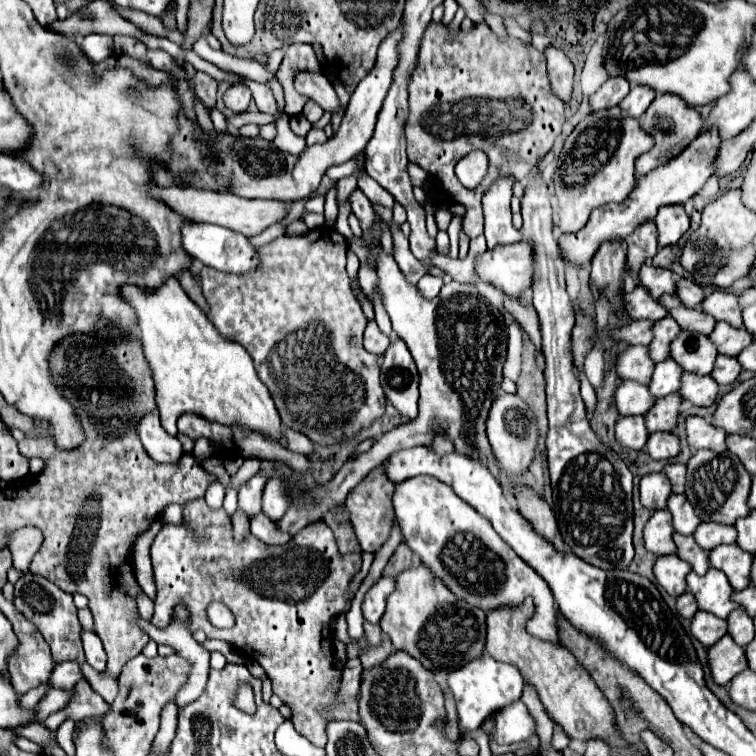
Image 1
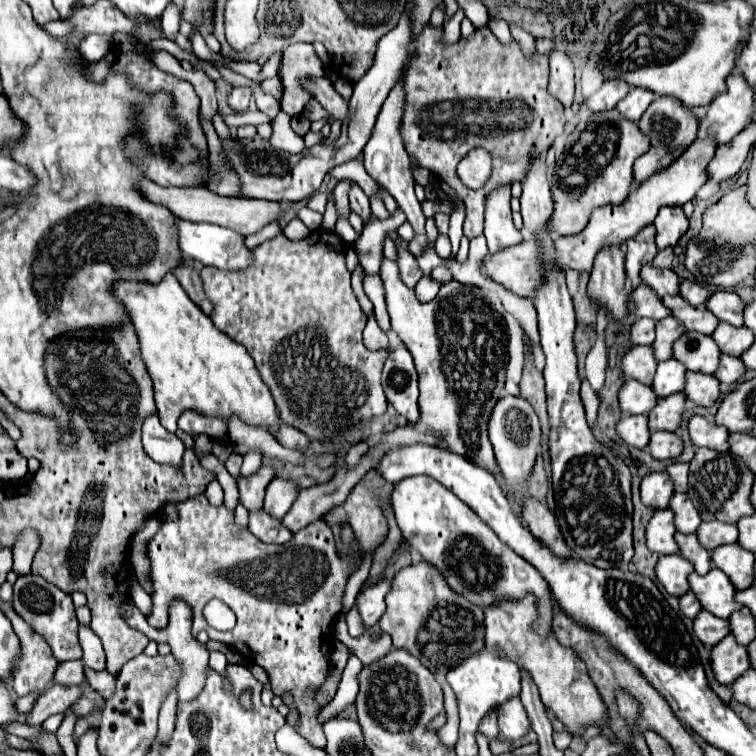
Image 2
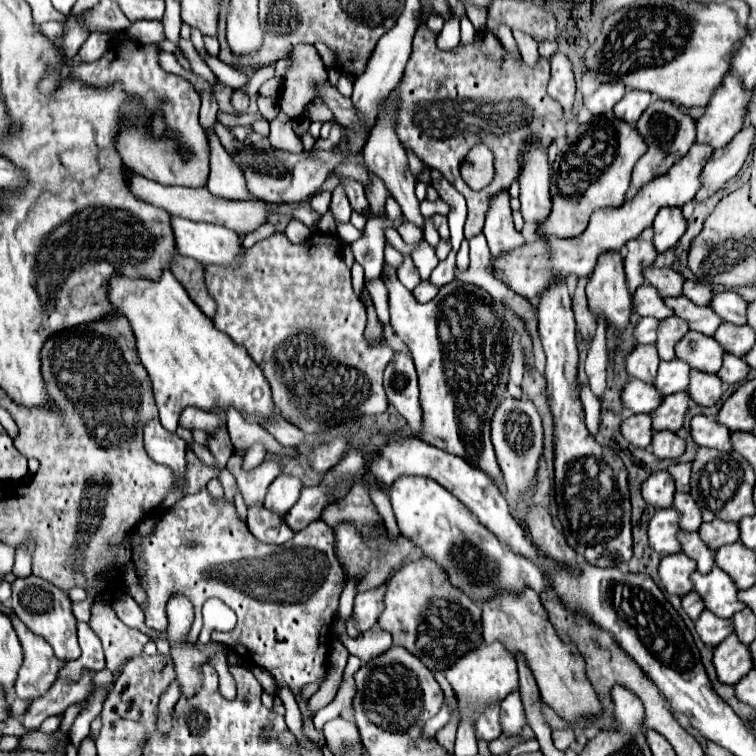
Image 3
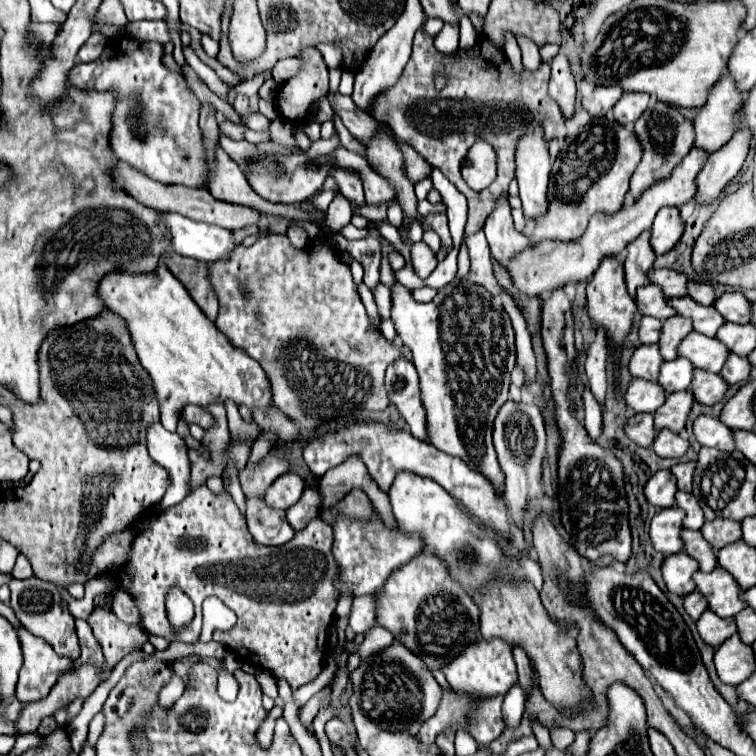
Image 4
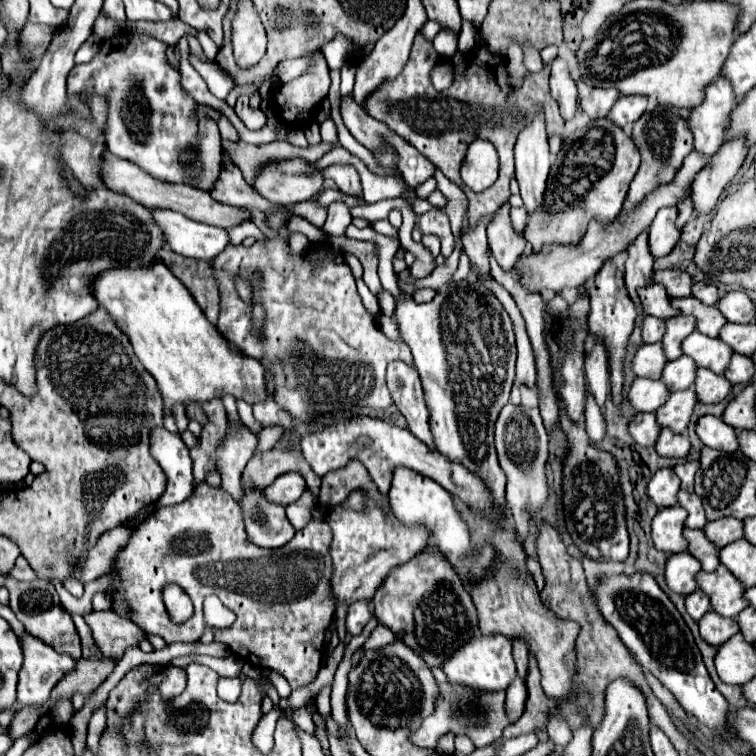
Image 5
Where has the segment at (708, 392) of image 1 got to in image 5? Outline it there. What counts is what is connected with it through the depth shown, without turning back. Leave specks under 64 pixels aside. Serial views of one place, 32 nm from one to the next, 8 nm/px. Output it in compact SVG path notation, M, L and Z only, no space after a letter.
M706 368L696 370L694 392L698 402L704 402L704 404L722 402L730 394L730 388L732 384L722 374L714 374L712 370L706 370Z

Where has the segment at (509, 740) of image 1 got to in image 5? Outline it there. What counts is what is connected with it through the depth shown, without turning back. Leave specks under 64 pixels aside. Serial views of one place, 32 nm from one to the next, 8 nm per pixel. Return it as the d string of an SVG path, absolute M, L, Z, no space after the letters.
M516 678L516 680L510 684L510 688L506 690L506 712L508 712L508 718L510 718L512 722L516 722L516 720L522 716L526 696L528 696L528 692L526 692L524 682L522 682L520 678Z

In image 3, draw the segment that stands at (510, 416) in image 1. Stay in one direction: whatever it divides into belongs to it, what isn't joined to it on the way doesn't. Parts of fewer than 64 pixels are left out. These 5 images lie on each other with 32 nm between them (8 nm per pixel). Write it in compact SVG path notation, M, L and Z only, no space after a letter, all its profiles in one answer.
M506 398L502 404L498 404L494 418L492 418L492 444L496 450L496 458L500 464L500 470L504 474L506 484L506 500L512 508L512 514L516 514L516 504L520 496L532 494L534 488L534 476L538 468L538 458L542 456L542 422L532 402L528 400L516 400Z

